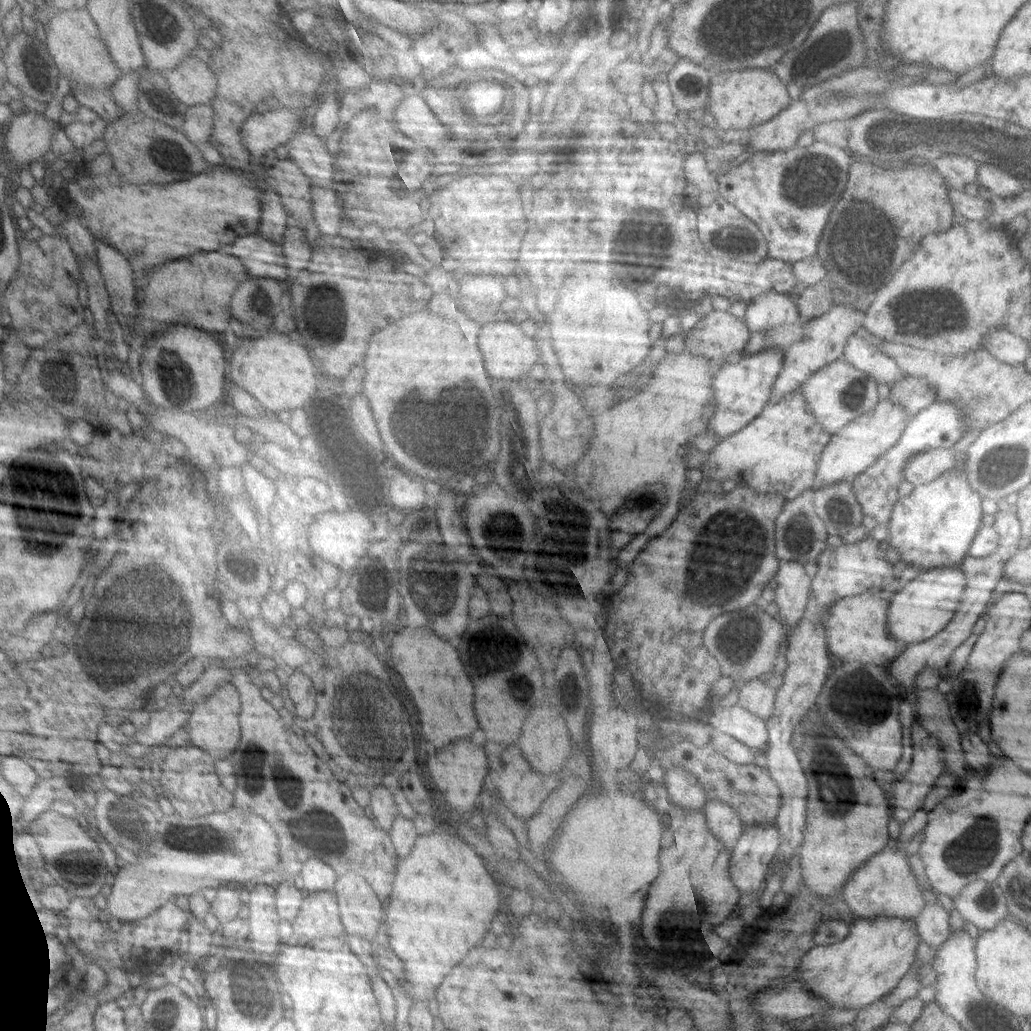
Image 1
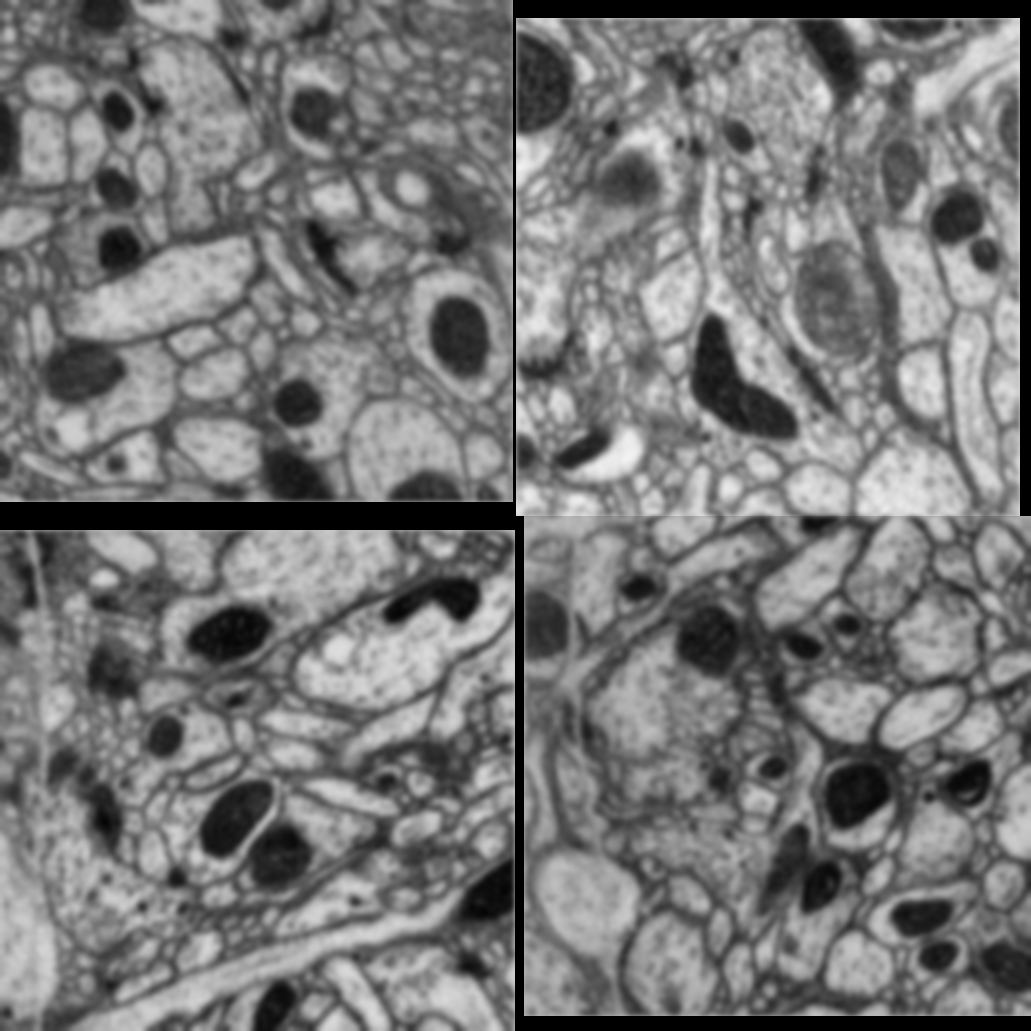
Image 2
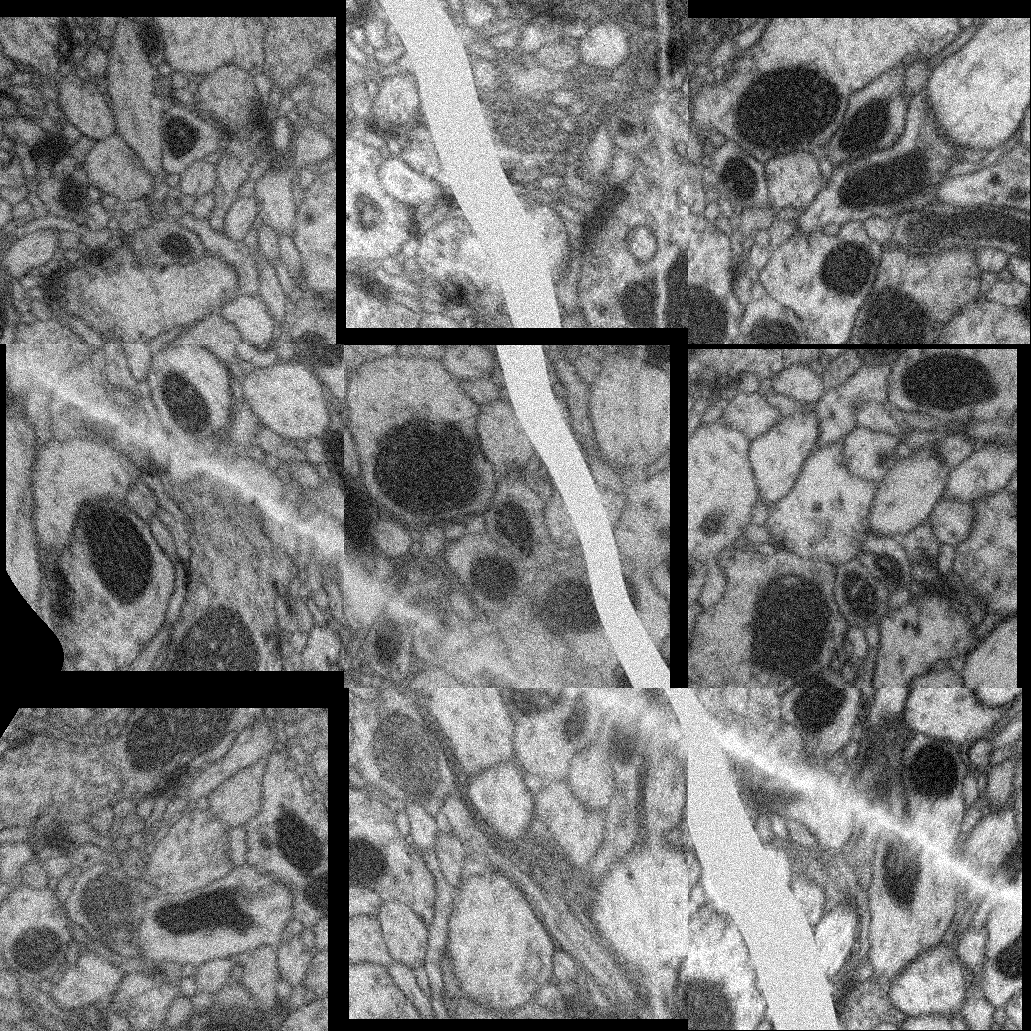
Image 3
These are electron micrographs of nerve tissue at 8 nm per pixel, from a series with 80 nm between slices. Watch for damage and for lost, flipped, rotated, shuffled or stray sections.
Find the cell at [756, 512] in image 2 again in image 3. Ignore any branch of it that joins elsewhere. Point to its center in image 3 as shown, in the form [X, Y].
[356, 940]

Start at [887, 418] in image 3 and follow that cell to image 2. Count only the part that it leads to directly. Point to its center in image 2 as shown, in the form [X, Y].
[343, 970]

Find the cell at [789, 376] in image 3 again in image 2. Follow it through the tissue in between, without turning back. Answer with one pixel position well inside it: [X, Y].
[199, 949]

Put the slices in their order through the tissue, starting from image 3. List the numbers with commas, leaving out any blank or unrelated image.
3, 1, 2

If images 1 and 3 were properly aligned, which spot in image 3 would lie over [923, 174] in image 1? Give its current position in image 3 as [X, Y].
[949, 265]

